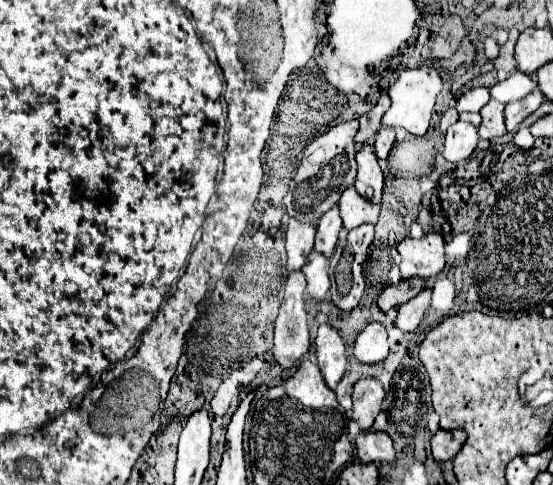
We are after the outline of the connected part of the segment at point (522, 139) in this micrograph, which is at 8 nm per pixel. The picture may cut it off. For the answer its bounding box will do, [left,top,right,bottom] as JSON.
[513,128,535,150]

